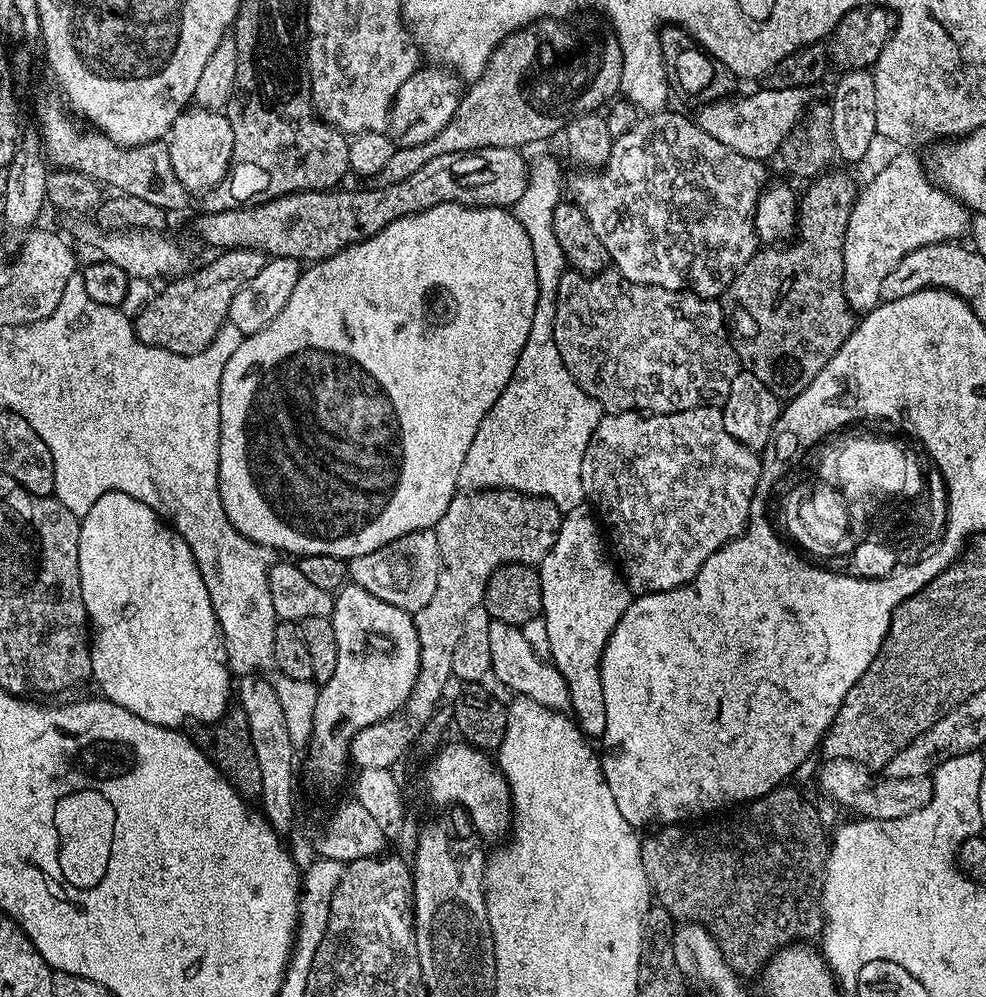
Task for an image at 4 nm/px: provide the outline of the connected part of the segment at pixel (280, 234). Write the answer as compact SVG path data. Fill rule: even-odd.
M483 148L473 152L442 154L426 166L410 174L403 182L377 185L370 190L350 192L347 188L326 192L291 192L284 196L271 197L266 202L250 208L229 208L226 211L203 213L194 228L199 238L214 250L230 248L250 248L263 251L271 257L294 257L301 262L315 262L332 257L350 245L374 237L390 223L400 218L413 216L443 204L464 204L467 208L511 209L522 198L528 185L529 161L524 161L525 153L518 148Z

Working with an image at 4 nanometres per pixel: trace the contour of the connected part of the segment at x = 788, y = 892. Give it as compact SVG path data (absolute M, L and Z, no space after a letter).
M781 786L775 788L773 792L768 792L765 796L760 796L741 807L733 816L728 816L725 820L712 818L707 822L696 822L691 826L681 826L680 824L669 824L661 827L653 836L644 836L640 842L640 857L642 858L642 870L646 870L648 884L652 887L655 899L658 904L665 907L670 912L676 922L691 922L700 924L708 929L710 935L718 942L726 962L741 977L747 978L759 973L768 965L772 955L785 948L788 944L811 941L811 936L819 937L824 930L824 902L822 900L822 890L824 889L824 871L828 861L828 849L830 847L829 837L824 837L826 826L820 821L819 807L811 804L802 793L796 788Z

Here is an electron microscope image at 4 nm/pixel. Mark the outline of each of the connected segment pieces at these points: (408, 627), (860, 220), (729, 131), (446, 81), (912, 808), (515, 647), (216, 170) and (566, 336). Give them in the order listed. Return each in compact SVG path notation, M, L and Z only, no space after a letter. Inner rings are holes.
M349 582L335 593L330 619L334 638L338 638L338 663L330 682L319 685L317 706L322 712L332 712L334 726L336 720L344 720L345 726L354 722L366 725L397 715L410 698L420 673L420 647L413 613L390 606L390 602L382 602L382 598L374 598L374 594L366 594L362 586Z
M900 150L896 157L869 182L856 193L856 201L850 210L850 218L846 226L846 238L842 250L844 263L844 293L846 302L853 313L867 314L873 312L882 301L880 291L886 274L902 262L907 252L918 250L922 246L956 242L967 237L970 232L970 212L961 201L944 191L939 184L930 179L925 165L916 156L911 156L908 150Z
M761 87L759 91L752 92L749 96L716 98L711 102L701 103L700 113L695 113L694 116L696 125L706 130L710 138L718 138L718 142L722 142L722 146L726 146L732 152L742 154L746 158L771 161L771 156L773 159L779 153L782 142L790 134L790 130L813 103L814 92L811 88L770 90L766 87Z
M443 66L417 67L416 72L410 74L406 82L402 82L392 103L387 130L392 143L409 148L422 146L422 142L430 142L430 138L438 135L442 126L446 126L446 122L454 118L454 110L458 110L460 105L461 92L461 81L449 69Z
M828 760L825 765L820 772L820 788L828 795L825 797L841 809L849 808L856 812L852 814L859 814L870 820L906 818L907 815L922 810L933 797L933 784L929 775L897 780L872 780L873 773L857 760Z
M490 622L490 666L491 675L500 684L505 684L517 697L533 700L555 712L567 713L572 707L570 690L560 676L555 664L540 657L526 642L523 628L515 628L506 622Z
M189 106L174 118L174 126L170 126L166 137L170 166L174 166L174 174L178 182L188 193L206 194L214 186L225 183L224 175L230 172L232 151L234 150L234 130L230 130L230 122L223 111L212 111L199 106Z
M615 270L595 274L564 271L556 291L554 346L558 346L558 354L562 354L562 362L574 382L608 414L637 410L659 414L720 406L730 394L734 378L742 371L719 299L630 282Z

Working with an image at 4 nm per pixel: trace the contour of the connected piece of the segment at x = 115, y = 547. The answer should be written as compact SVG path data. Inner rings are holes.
M107 492L90 506L90 510L80 522L80 541L78 542L78 566L82 582L82 602L88 611L90 625L90 647L92 649L93 681L100 683L103 699L114 702L134 714L138 718L146 718L146 722L154 722L158 726L179 729L183 720L197 720L200 726L215 724L229 711L228 699L234 696L234 673L228 666L228 655L224 649L224 636L220 632L220 623L214 614L214 606L210 602L210 590L206 590L206 582L202 582L202 574L196 569L194 554L186 546L177 532L156 515L150 506L130 498L121 492Z

